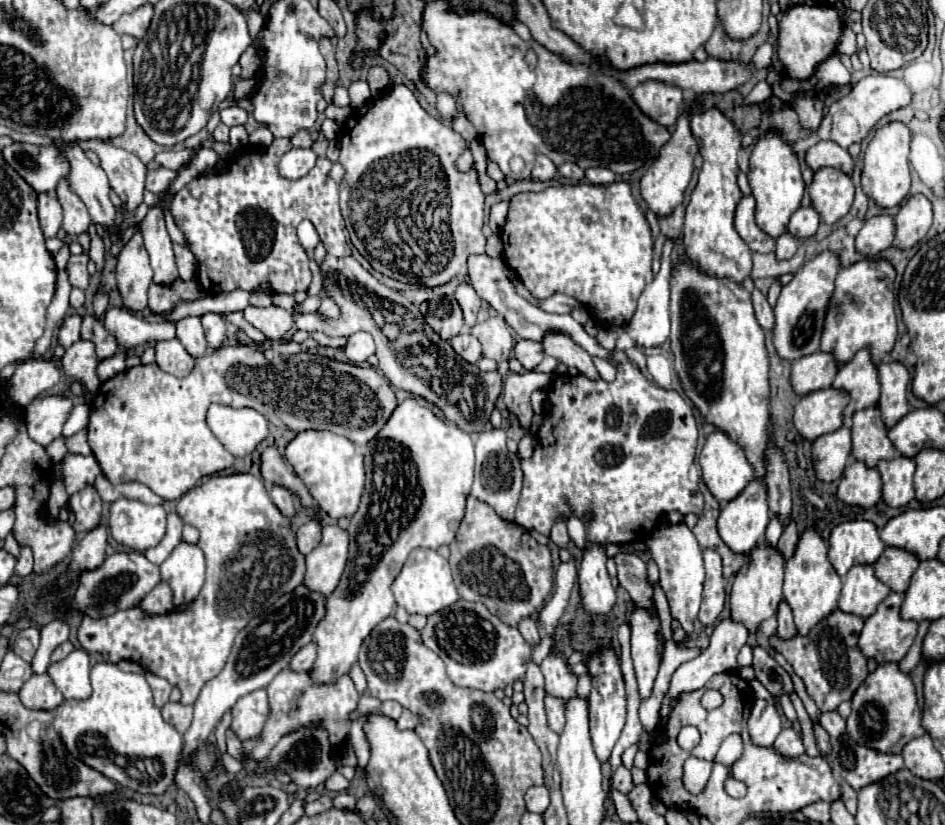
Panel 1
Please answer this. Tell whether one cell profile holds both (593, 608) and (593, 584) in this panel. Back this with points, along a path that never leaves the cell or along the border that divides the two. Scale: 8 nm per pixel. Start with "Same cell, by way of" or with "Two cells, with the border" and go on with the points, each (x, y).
Same cell, by way of (593, 596)

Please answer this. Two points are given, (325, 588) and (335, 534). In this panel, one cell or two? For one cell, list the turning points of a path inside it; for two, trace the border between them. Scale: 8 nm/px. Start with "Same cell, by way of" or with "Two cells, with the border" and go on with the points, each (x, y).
Same cell, by way of (327, 561)

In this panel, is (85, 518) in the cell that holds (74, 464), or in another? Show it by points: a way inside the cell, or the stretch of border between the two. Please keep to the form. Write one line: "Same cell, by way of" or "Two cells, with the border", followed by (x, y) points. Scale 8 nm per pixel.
Two cells, with the border (69, 497), (72, 497), (74, 494), (77, 494), (78, 492), (81, 492), (84, 488), (86, 488), (88, 484), (95, 483)

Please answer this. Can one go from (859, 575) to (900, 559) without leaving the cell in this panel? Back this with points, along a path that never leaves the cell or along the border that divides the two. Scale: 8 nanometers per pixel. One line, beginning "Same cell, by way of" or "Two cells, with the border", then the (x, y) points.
Two cells, with the border (873, 565), (874, 574), (876, 575), (876, 578), (878, 578), (880, 582), (883, 582), (888, 588), (890, 588), (891, 591)

